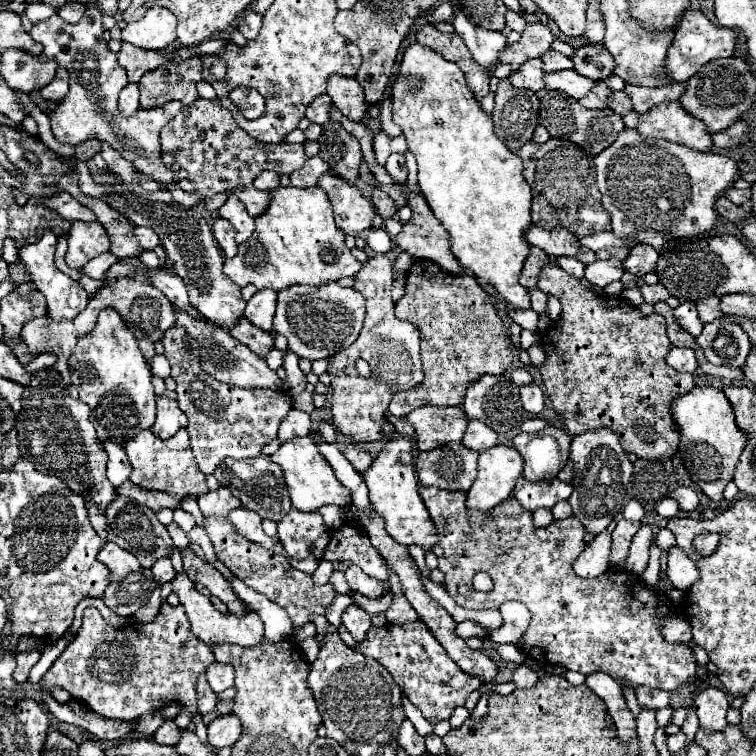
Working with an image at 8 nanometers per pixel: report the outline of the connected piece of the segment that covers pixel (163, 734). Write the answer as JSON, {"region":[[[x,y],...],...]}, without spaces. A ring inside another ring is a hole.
{"region":[[[164,721],[154,733],[154,741],[160,745],[174,745],[180,741],[180,729],[174,725],[174,721]]]}

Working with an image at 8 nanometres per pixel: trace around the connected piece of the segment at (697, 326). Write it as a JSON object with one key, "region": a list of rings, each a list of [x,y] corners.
{"region":[[[686,301],[686,303],[682,303],[680,307],[676,307],[676,321],[678,321],[678,325],[684,329],[684,331],[688,331],[692,337],[698,337],[700,335],[700,331],[702,331],[702,323],[700,323],[700,319],[698,319],[698,311],[696,311],[696,303],[692,303],[692,301]]]}

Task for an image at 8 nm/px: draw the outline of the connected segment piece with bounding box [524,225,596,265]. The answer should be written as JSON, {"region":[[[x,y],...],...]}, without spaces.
{"region":[[[530,225],[524,233],[526,241],[530,245],[536,245],[540,247],[542,251],[546,251],[550,257],[562,257],[562,255],[568,255],[568,257],[574,257],[574,259],[580,259],[582,263],[592,263],[596,261],[596,253],[582,247],[578,237],[572,235],[568,229],[552,229],[552,231],[546,231],[546,229],[540,229],[538,225]]]}

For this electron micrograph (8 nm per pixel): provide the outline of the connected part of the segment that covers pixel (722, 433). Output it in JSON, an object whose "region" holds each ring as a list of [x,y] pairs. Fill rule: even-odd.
{"region":[[[710,385],[694,387],[692,391],[680,395],[672,403],[672,413],[674,413],[674,423],[682,435],[678,443],[678,453],[682,455],[682,463],[690,479],[702,489],[702,493],[708,499],[722,501],[722,491],[732,481],[734,467],[748,439],[738,429],[734,421],[734,411],[726,395]]]}

